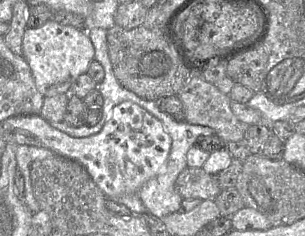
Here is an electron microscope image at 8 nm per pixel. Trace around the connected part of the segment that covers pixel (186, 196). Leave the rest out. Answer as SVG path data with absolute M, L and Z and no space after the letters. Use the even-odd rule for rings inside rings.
M202 167L184 168L175 185L183 200L214 200L222 190L216 176L208 174Z

